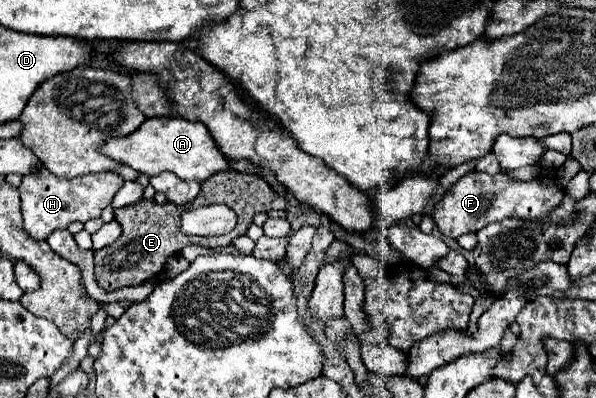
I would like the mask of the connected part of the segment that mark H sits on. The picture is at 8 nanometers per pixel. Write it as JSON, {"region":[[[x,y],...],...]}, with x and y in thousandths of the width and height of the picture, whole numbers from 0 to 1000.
{"region":[[[69,422],[65,432],[42,442],[32,467],[39,568],[52,598],[79,603],[86,583],[112,573],[119,558],[146,558],[153,548],[166,548],[169,528],[186,513],[190,492],[200,482],[203,467],[206,447],[193,432],[166,432],[109,452],[82,437],[79,422]]]}

